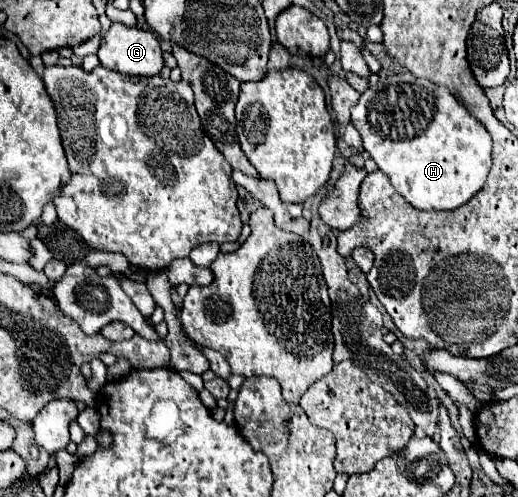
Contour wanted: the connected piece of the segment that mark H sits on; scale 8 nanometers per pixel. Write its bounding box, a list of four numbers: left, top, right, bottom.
[352,41,492,211]

